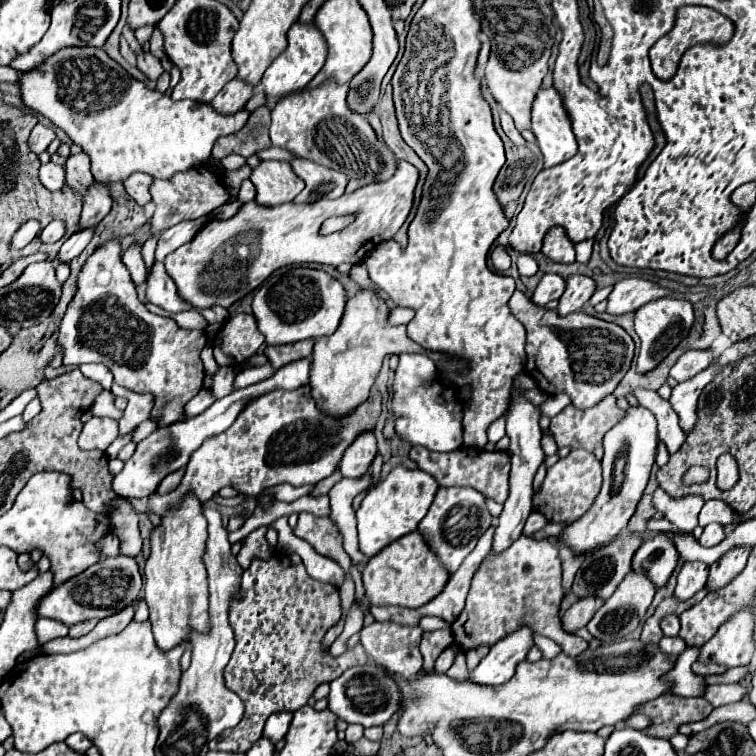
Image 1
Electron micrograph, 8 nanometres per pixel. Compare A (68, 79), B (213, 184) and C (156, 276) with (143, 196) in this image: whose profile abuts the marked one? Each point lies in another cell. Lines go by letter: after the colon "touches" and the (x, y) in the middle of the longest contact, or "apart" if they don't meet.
A: touches (138, 172)
B: touches (149, 190)
C: apart

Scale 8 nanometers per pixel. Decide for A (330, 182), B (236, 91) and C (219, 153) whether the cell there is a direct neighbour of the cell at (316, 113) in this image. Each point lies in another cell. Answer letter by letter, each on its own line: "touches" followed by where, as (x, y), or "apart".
A: touches (324, 165)
B: apart
C: touches (269, 127)

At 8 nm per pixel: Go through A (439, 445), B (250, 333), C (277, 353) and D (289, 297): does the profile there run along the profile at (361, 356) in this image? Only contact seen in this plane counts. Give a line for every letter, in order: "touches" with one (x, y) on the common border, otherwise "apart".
A: touches (425, 354)
B: apart
C: touches (313, 348)
D: touches (338, 323)

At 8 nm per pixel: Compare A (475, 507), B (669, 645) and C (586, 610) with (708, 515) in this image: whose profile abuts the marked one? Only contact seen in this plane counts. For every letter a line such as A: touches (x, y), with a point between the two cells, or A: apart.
A: apart
B: apart
C: apart

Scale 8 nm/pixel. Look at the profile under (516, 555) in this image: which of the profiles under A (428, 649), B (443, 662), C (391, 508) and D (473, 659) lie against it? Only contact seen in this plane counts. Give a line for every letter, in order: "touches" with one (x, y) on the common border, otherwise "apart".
A: touches (452, 634)
B: touches (459, 646)
C: apart
D: touches (477, 646)

